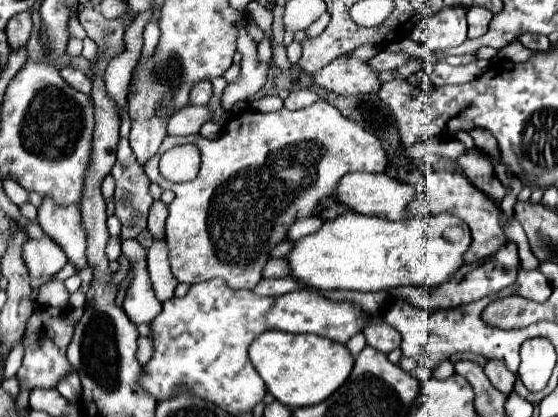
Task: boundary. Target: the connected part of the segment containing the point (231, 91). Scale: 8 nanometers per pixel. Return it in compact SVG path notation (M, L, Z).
M245 18L241 20L241 26L239 26L237 50L243 54L241 76L235 82L227 84L227 88L223 92L221 106L225 112L231 112L231 106L239 100L251 100L263 88L263 84L267 80L267 70L269 70L269 64L257 60L257 42L253 42L247 36Z

